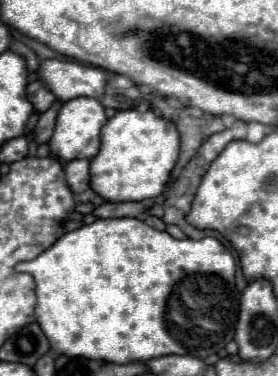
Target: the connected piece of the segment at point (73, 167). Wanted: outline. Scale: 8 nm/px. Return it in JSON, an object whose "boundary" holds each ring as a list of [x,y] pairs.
{"boundary":[[[74,159],[66,163],[64,173],[66,173],[66,183],[72,193],[84,193],[88,189],[88,181],[90,181],[88,167],[90,167],[88,159]]]}

